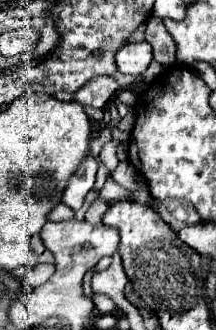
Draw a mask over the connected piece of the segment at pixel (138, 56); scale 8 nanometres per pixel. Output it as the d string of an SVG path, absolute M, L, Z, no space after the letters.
M129 42L117 52L115 60L117 60L119 72L141 76L147 70L149 62L153 60L151 46L147 42Z

